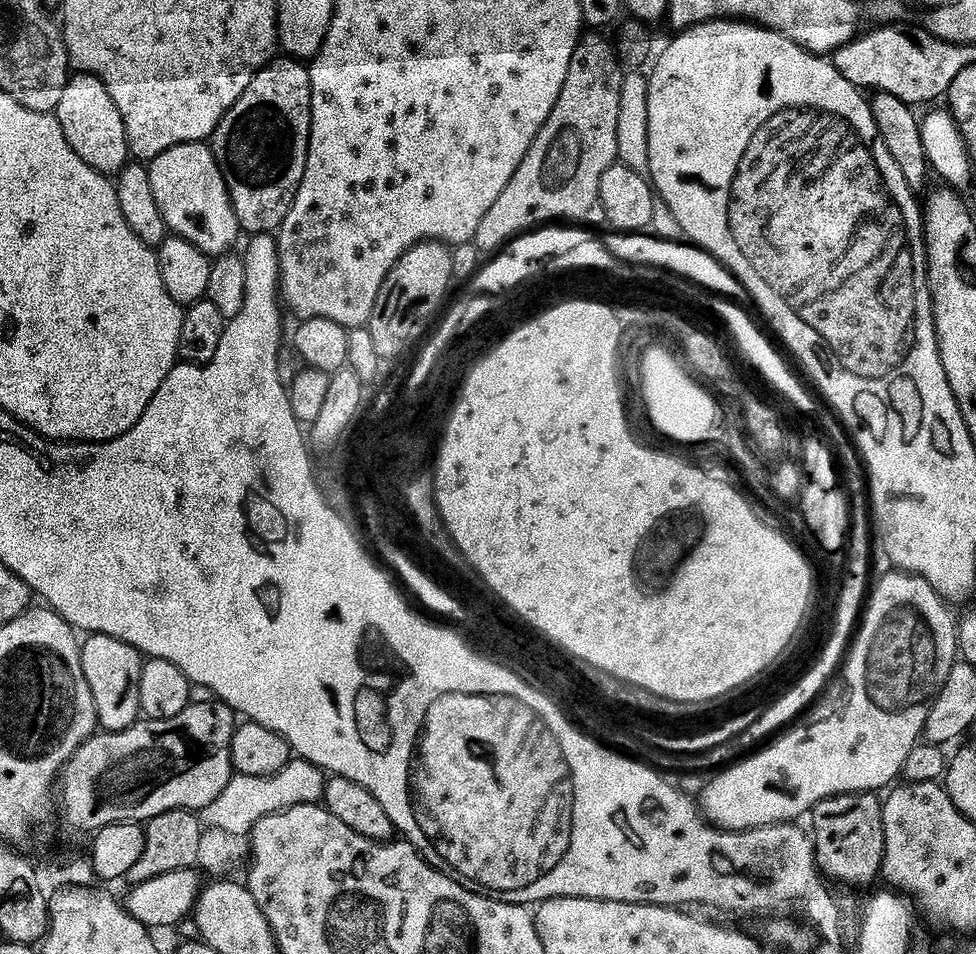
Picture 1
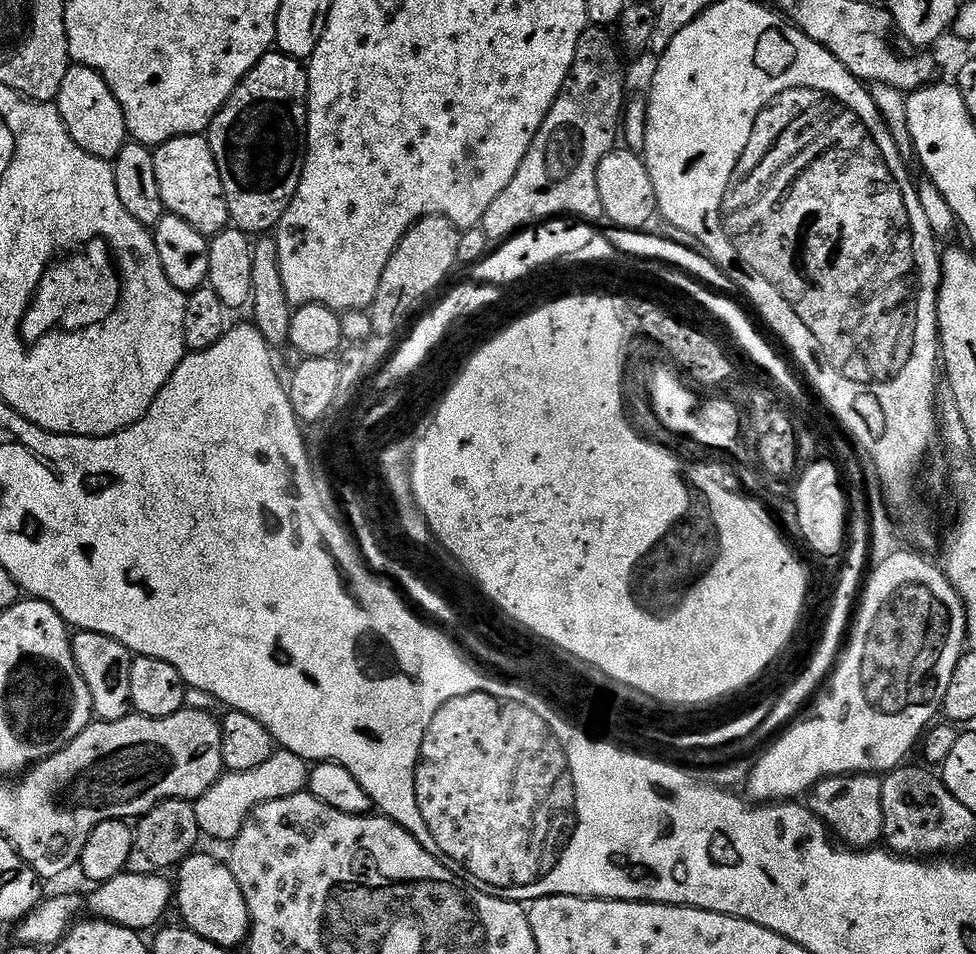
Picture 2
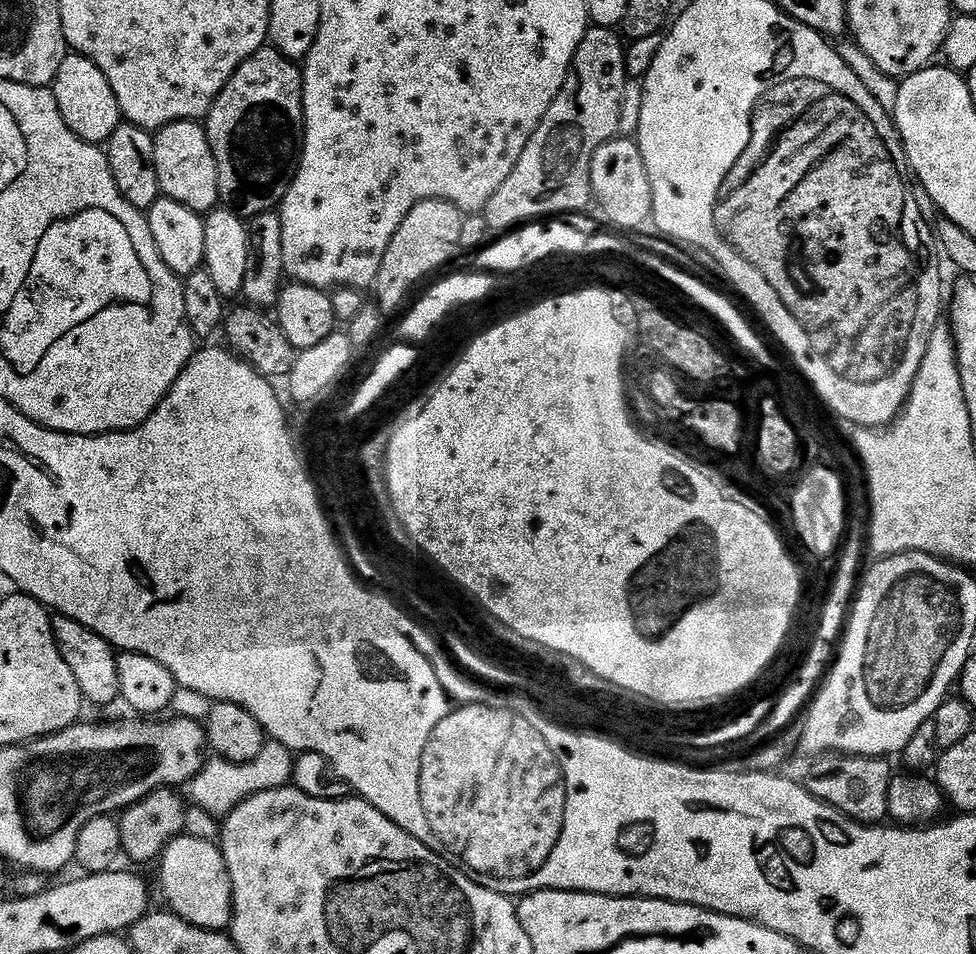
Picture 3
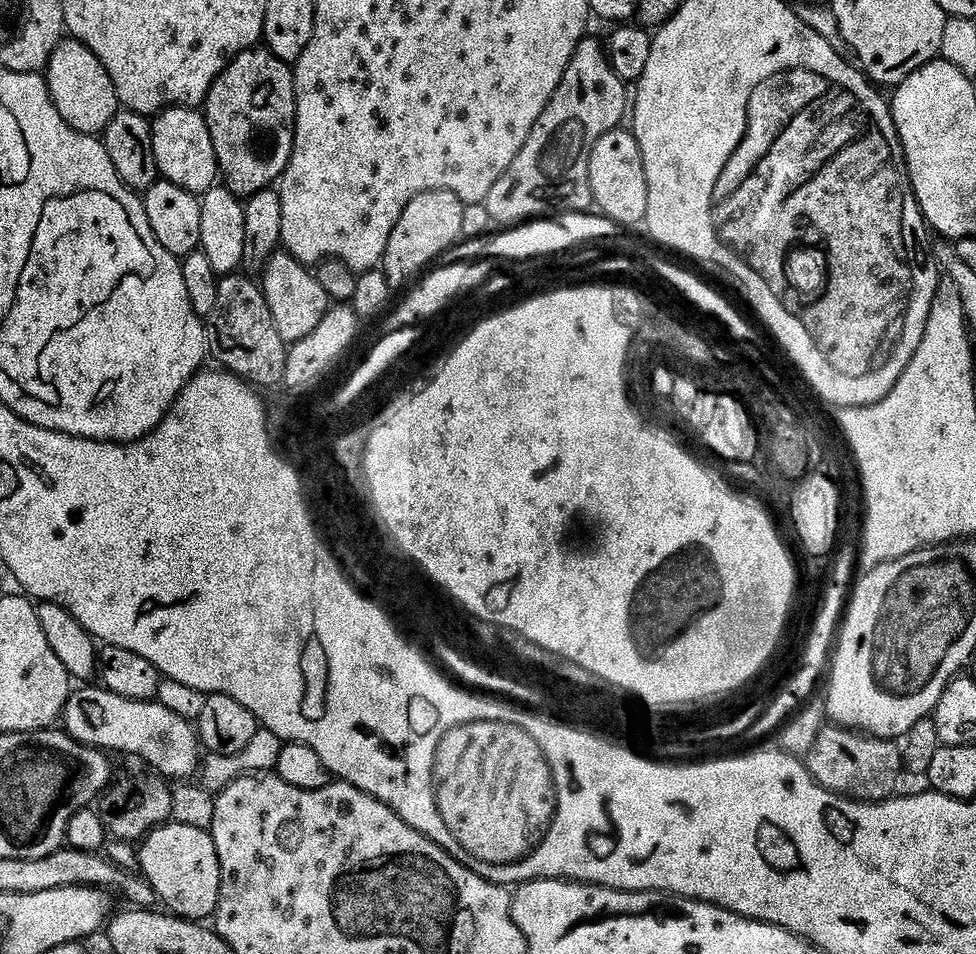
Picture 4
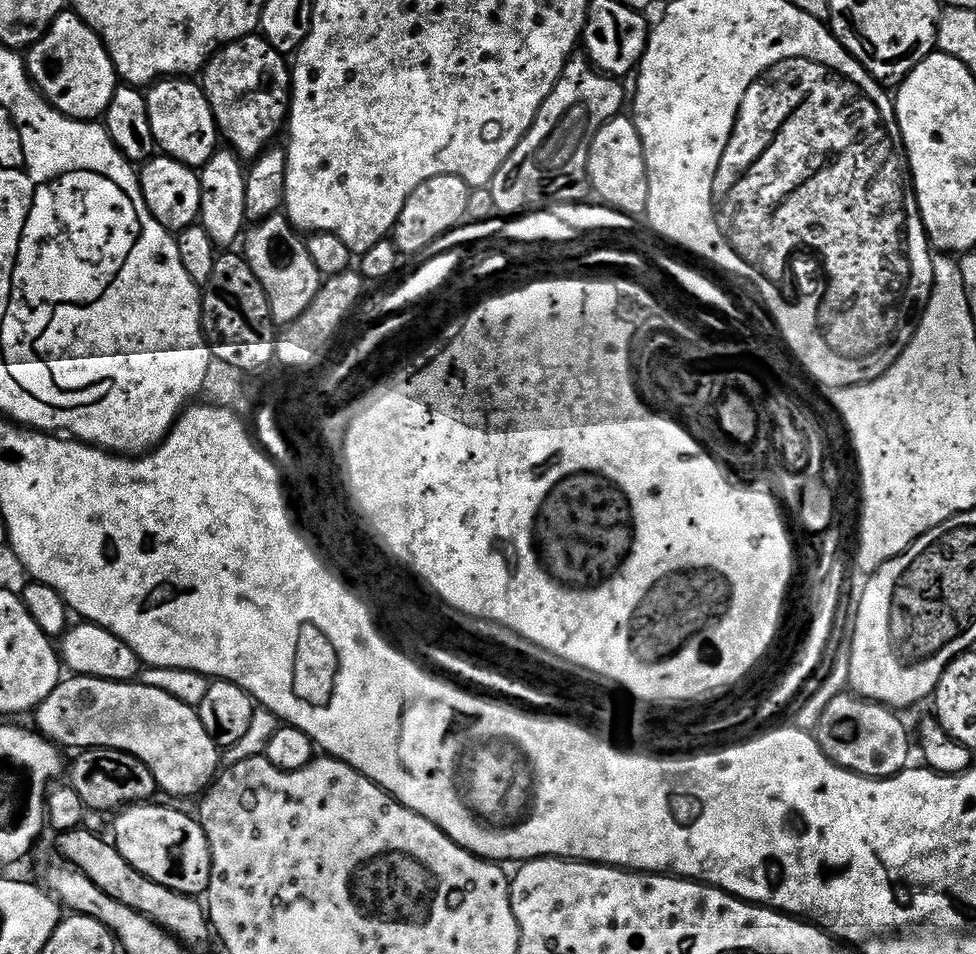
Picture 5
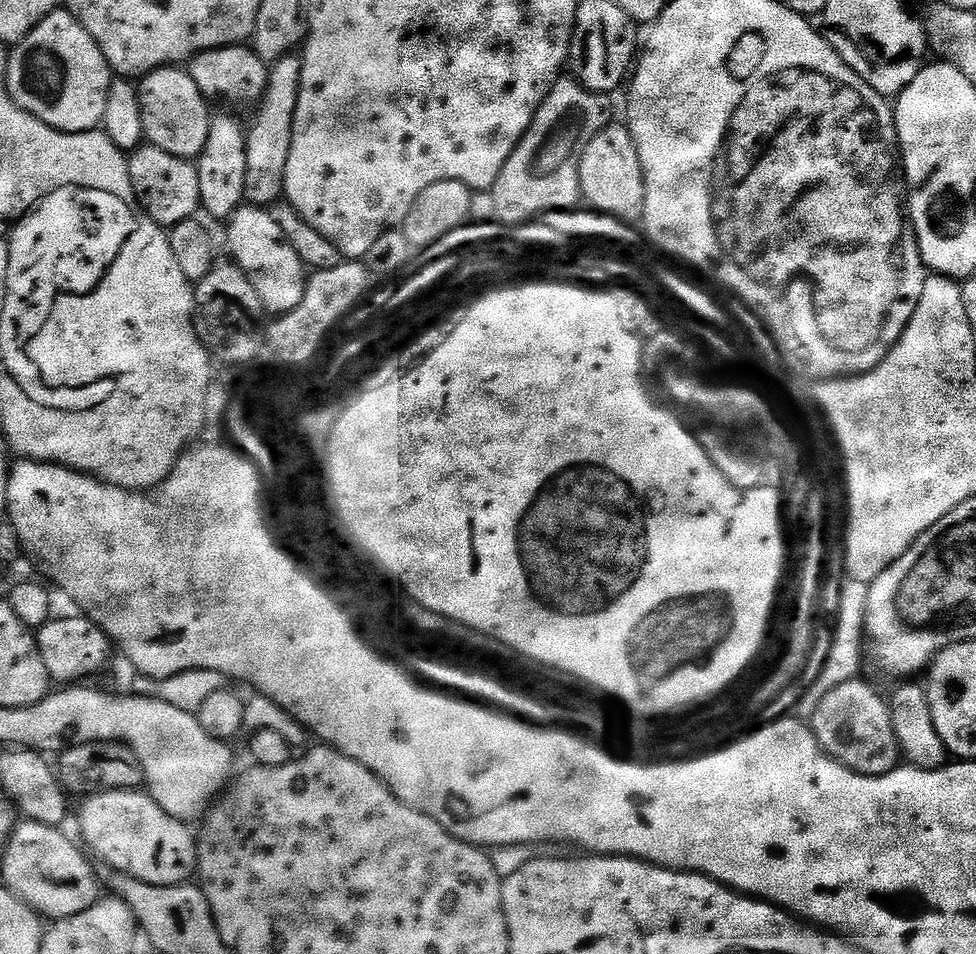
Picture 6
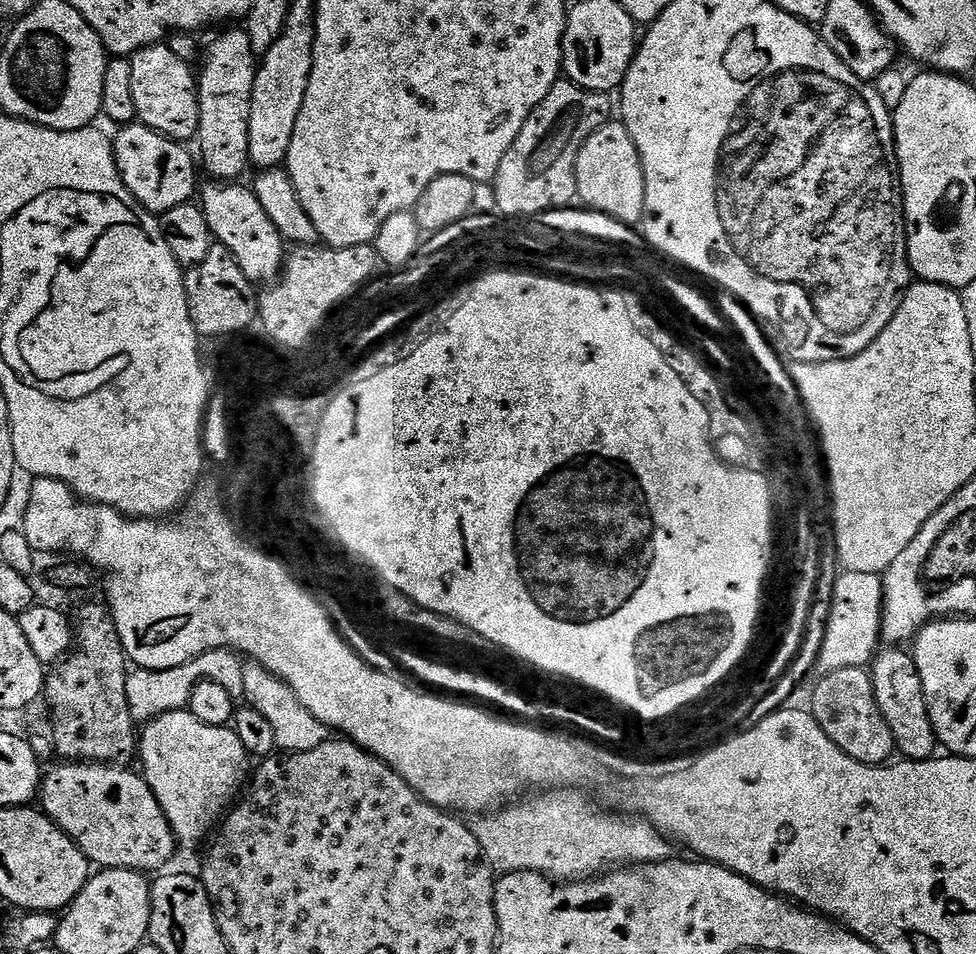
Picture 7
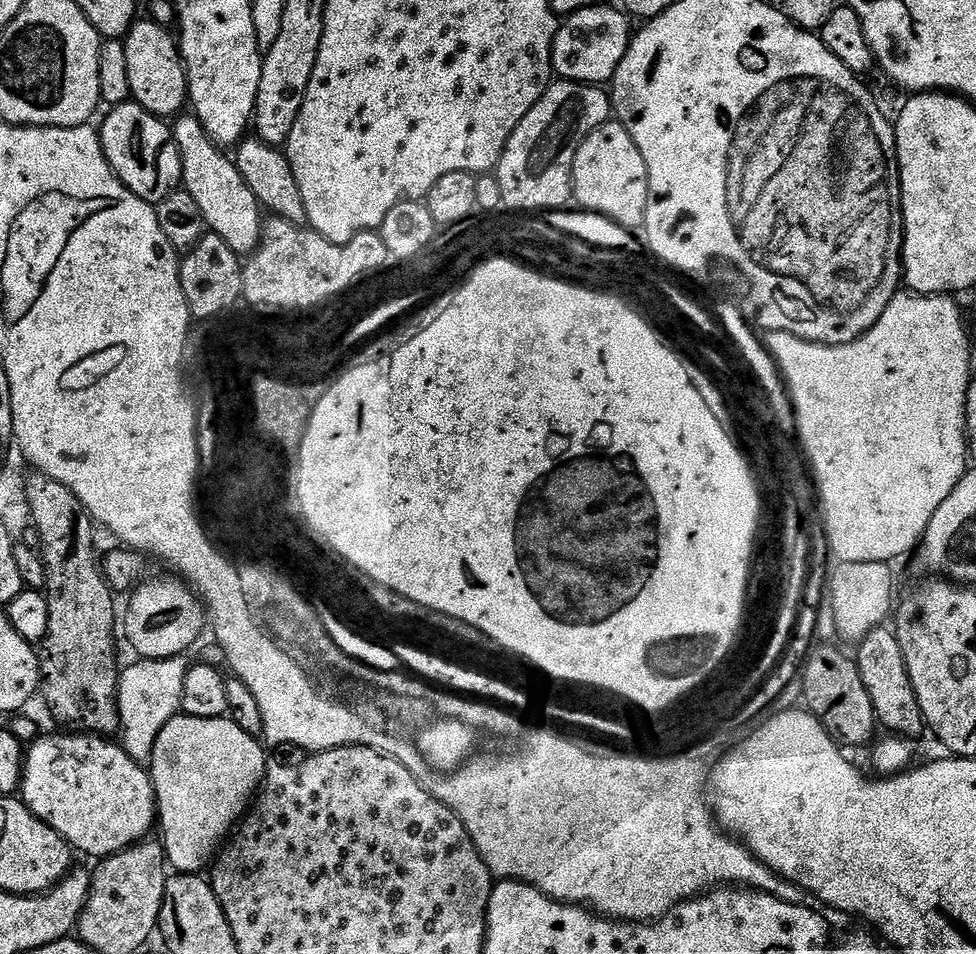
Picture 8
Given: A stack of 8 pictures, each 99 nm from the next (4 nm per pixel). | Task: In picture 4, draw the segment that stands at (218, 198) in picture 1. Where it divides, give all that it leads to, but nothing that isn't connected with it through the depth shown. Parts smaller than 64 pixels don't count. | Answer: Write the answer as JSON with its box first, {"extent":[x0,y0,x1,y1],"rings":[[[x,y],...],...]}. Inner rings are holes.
{"extent":[152,106,219,194],"rings":[[[192,106],[165,108],[152,120],[152,141],[163,179],[197,194],[208,192],[218,184],[219,160],[214,154],[214,138],[210,138],[210,126],[203,111]]]}

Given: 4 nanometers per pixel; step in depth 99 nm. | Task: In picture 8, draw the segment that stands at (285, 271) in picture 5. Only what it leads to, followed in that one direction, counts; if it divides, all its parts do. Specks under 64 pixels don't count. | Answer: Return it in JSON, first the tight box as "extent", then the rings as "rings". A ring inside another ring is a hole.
{"extent":[171,114,262,254],"rings":[[[194,114],[175,117],[171,130],[182,162],[183,191],[198,202],[198,210],[202,210],[202,218],[211,235],[222,238],[222,242],[226,242],[226,246],[238,254],[255,252],[260,245],[262,209],[250,186],[246,186],[242,174],[238,174],[235,159],[211,140]]]}

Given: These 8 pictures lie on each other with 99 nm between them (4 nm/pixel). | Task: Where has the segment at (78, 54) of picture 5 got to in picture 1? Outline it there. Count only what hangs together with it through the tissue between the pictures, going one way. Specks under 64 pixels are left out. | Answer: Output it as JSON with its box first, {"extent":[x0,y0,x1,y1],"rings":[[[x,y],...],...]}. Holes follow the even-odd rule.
{"extent":[54,75,130,178],"rings":[[[73,75],[66,90],[62,90],[62,102],[58,102],[54,115],[74,154],[78,154],[78,158],[82,158],[82,162],[86,162],[86,166],[90,166],[95,172],[112,178],[130,163],[128,135],[122,122],[122,114],[118,114],[118,106],[114,106],[110,90],[106,90],[106,86],[98,78]]]}

